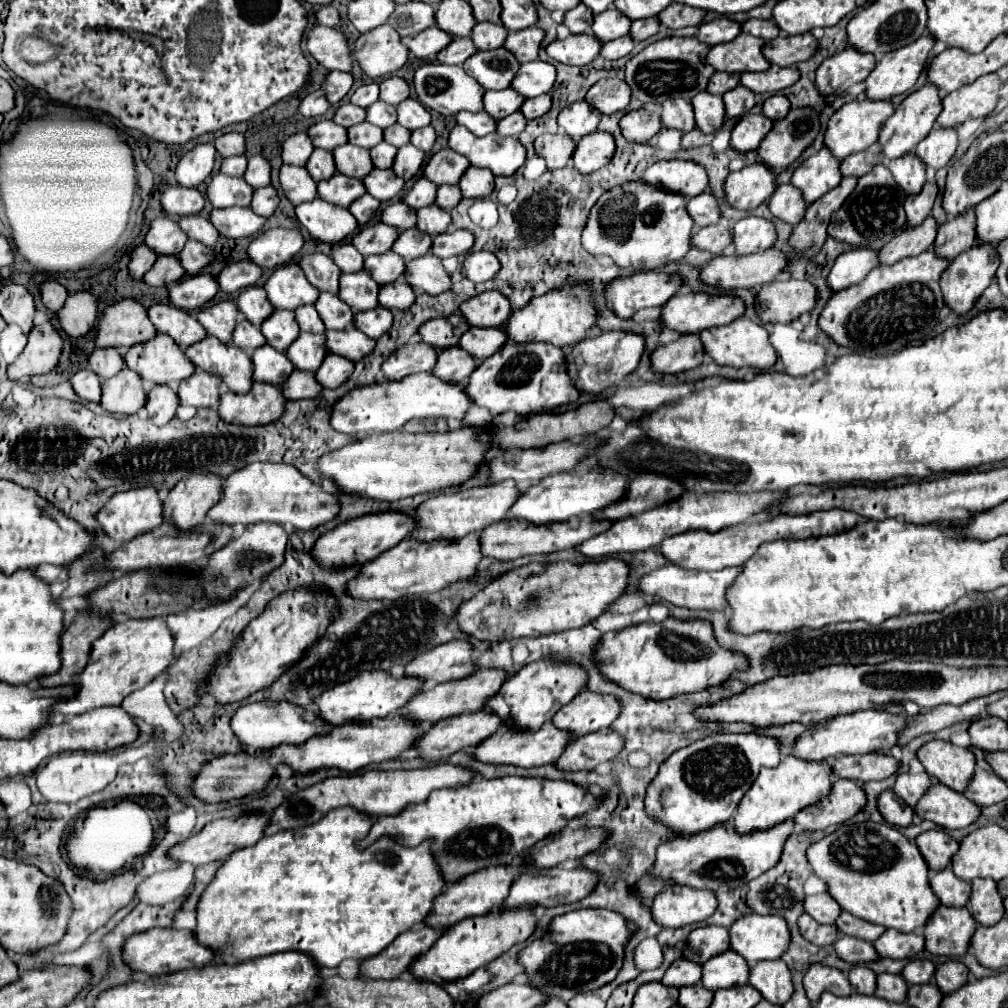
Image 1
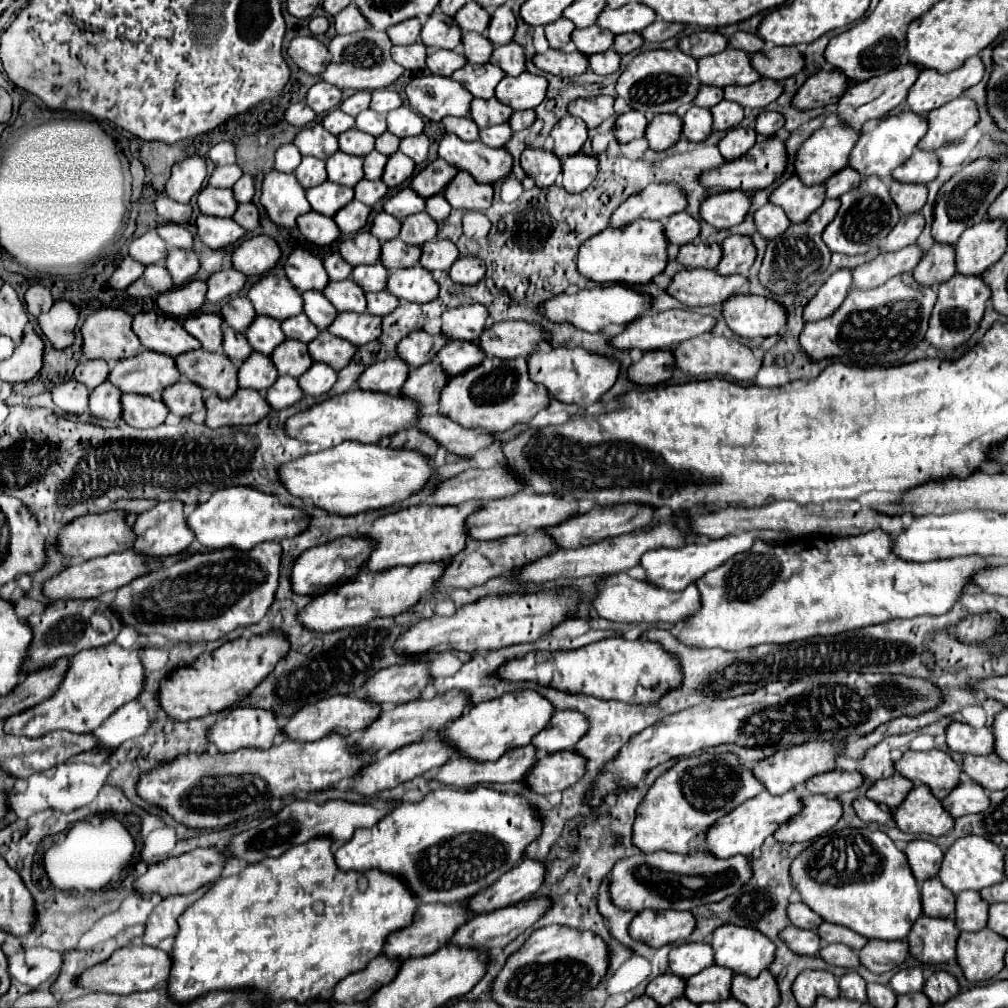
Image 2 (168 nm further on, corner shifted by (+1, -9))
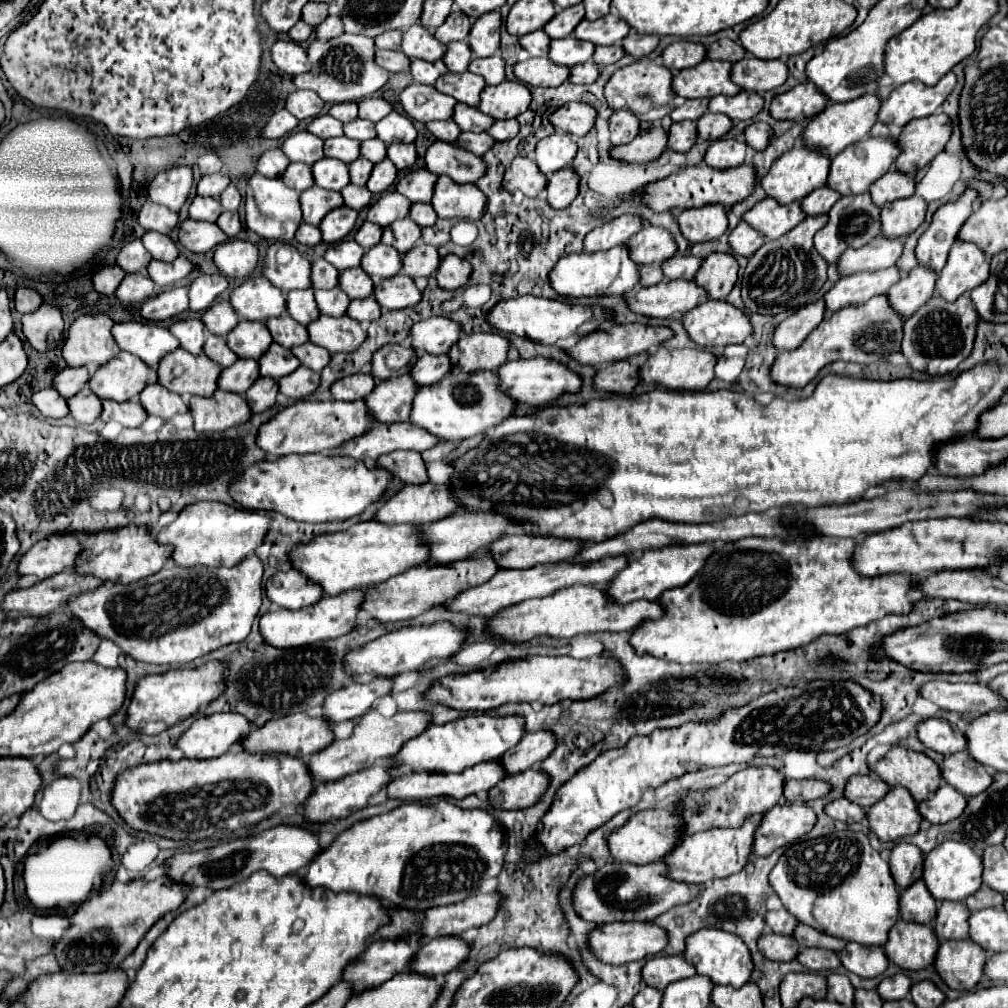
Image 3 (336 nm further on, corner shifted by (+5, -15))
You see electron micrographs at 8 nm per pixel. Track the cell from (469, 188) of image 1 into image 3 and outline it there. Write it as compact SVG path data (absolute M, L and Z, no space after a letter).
M441 177L435 185L435 195L431 201L433 209L443 219L471 219L477 221L485 213L487 197L473 183L455 183Z

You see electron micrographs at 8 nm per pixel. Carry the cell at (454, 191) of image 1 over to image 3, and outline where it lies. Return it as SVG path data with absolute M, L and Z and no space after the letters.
M413 203L409 217L419 225L419 227L431 227L437 221L435 209L429 203Z

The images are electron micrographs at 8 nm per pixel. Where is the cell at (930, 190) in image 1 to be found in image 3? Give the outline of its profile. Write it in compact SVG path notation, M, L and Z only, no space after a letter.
M875 237L867 247L845 251L839 257L839 273L841 277L857 273L857 271L877 271L897 263L903 253L903 239L901 237Z

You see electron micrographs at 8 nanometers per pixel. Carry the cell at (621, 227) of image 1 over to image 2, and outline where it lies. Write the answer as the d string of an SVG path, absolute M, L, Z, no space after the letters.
M635 221L627 229L605 229L587 239L577 255L577 271L597 283L645 285L667 265L667 239L661 221Z

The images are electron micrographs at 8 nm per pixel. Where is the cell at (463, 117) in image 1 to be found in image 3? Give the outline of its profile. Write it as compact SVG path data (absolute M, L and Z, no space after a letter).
M449 119L449 121L431 121L431 123L427 123L427 129L437 139L447 141L447 143L455 143L457 137L461 135L461 129L459 129L459 125L453 119Z

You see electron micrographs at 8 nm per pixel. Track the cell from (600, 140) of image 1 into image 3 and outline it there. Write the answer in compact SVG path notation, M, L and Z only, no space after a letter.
M571 167L555 171L555 175L551 175L549 183L547 183L549 205L555 209L563 209L563 207L571 205L571 201L579 193L579 181L581 181L581 177Z

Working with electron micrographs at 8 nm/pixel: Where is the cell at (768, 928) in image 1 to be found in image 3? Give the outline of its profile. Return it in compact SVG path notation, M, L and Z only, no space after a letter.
M701 929L695 935L687 937L687 949L685 949L685 959L695 965L699 975L711 977L715 985L731 985L731 987L743 987L751 973L753 973L753 959L751 951L739 939L735 933L727 933L723 929Z

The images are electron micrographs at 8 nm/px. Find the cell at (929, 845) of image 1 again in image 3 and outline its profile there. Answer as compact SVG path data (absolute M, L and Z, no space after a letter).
M897 843L891 851L889 867L895 883L905 891L911 883L923 877L923 851L911 843Z

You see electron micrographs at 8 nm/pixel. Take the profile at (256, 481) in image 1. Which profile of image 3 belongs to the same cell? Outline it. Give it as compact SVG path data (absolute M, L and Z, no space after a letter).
M199 501L195 505L185 507L177 519L161 529L157 535L159 543L173 545L173 561L179 567L233 567L251 555L259 545L263 545L271 519L267 515L247 511L235 505L217 503L217 501Z

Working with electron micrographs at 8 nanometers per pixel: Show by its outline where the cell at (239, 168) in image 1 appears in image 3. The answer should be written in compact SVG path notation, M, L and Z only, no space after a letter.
M213 173L213 175L203 175L201 181L197 183L197 193L199 195L209 195L209 197L219 197L223 189L227 189L227 185L231 183L231 179L225 173Z

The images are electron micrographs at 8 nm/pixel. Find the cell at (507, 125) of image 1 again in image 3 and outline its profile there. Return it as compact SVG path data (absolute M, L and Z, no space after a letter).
M461 133L457 139L457 145L465 147L467 151L481 157L487 153L487 149L491 149L495 145L495 139L489 133Z

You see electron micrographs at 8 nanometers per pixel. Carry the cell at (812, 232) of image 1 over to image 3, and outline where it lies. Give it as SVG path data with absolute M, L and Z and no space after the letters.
M827 213L809 215L803 223L799 223L799 227L787 231L787 235L781 239L765 241L763 247L749 257L741 281L741 297L749 313L777 315L783 311L795 311L815 297L815 293L827 281L827 263L815 251L813 237L821 227L825 227L825 223Z

